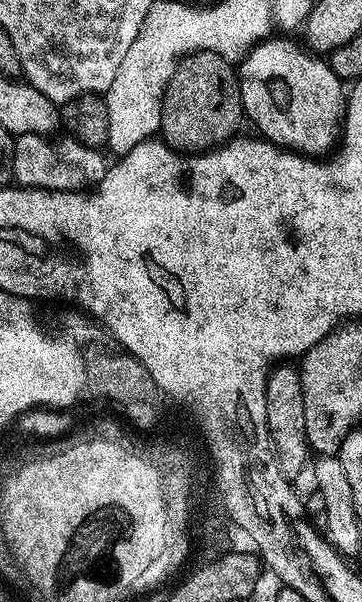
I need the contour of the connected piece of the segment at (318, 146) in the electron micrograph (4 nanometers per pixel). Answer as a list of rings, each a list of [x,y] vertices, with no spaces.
[[[272,37],[255,44],[238,64],[239,88],[243,114],[249,123],[251,119],[262,138],[277,147],[319,157],[330,152],[340,138],[345,114],[345,83],[337,77],[337,73],[333,73],[326,58],[303,51],[299,51],[291,37]]]

